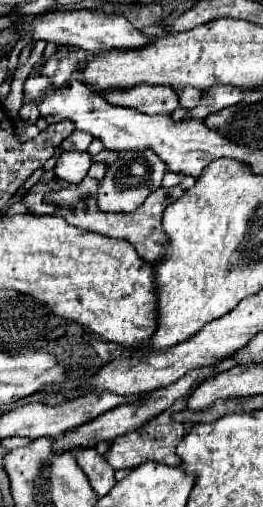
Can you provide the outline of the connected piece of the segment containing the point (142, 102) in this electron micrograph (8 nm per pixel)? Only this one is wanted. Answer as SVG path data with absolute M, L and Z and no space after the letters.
M136 87L136 91L112 91L108 103L130 107L146 115L172 115L180 105L178 93L168 87Z

